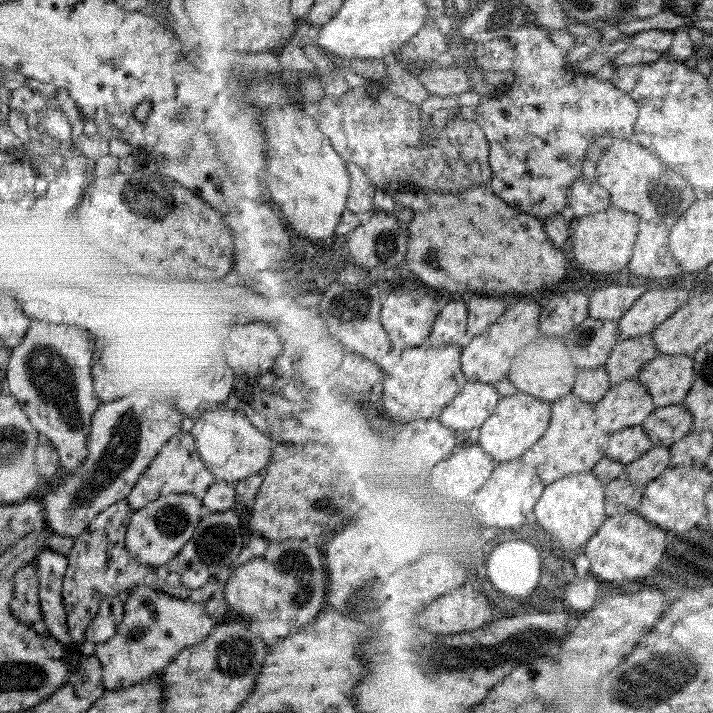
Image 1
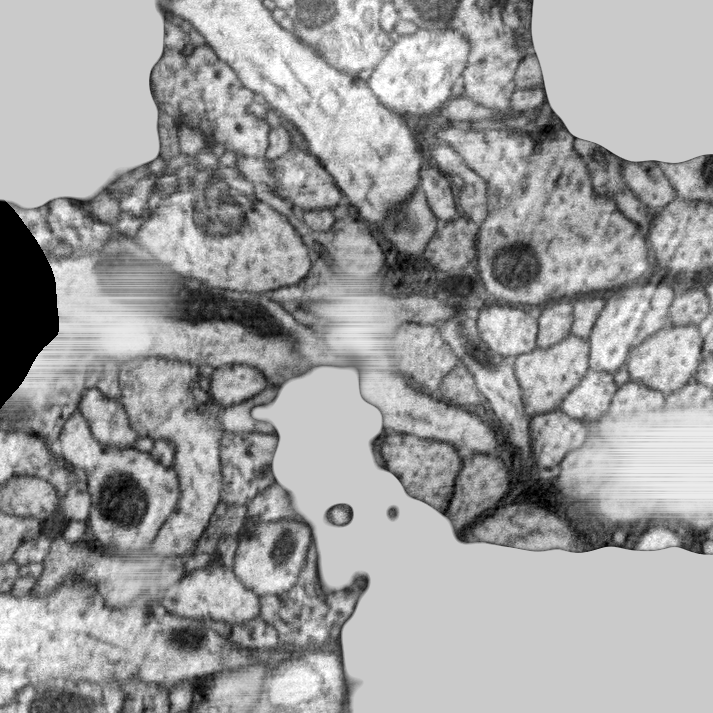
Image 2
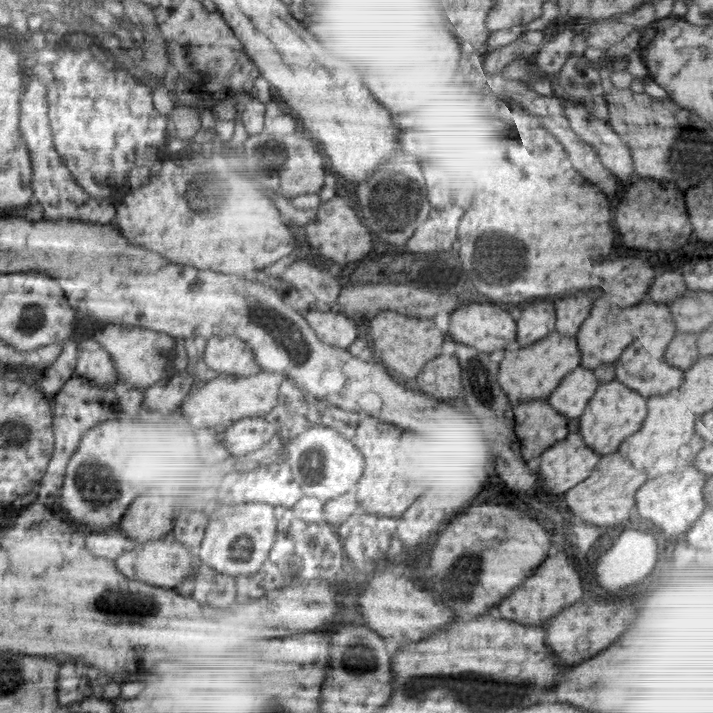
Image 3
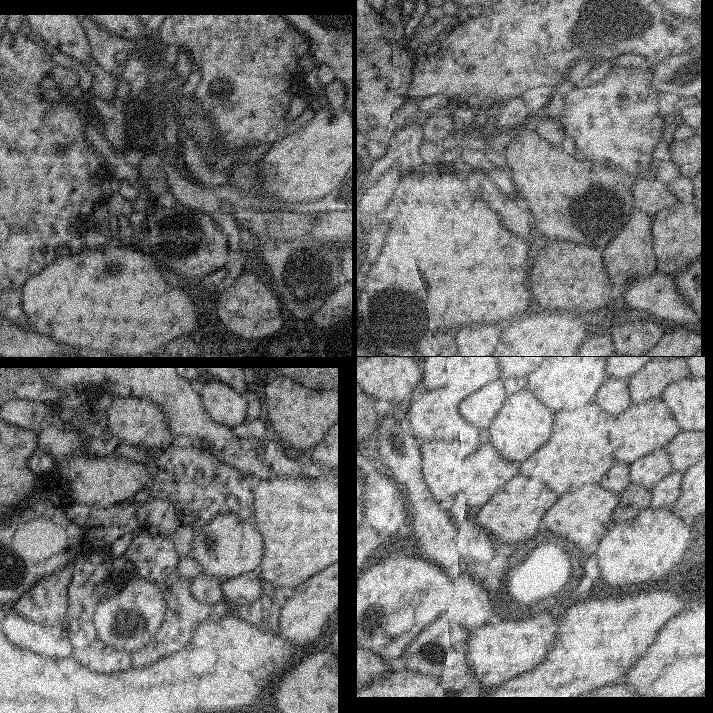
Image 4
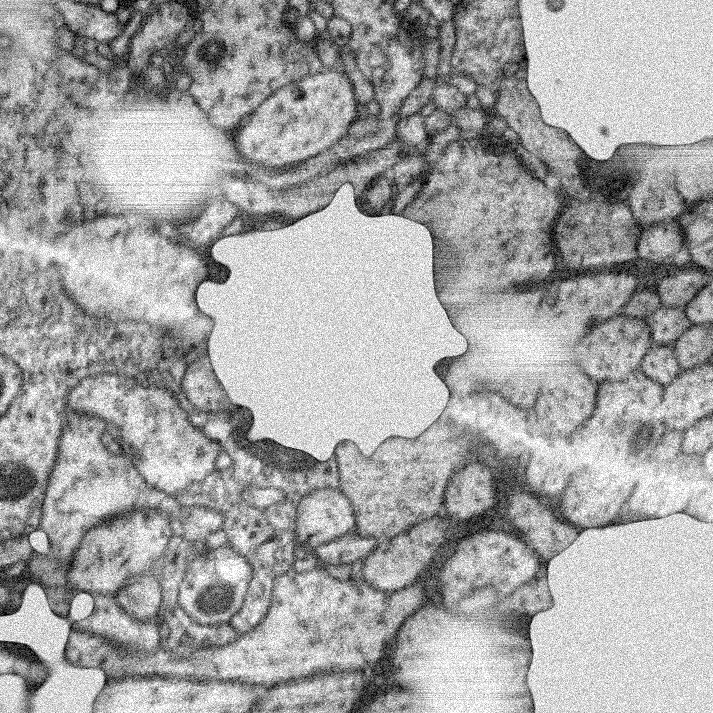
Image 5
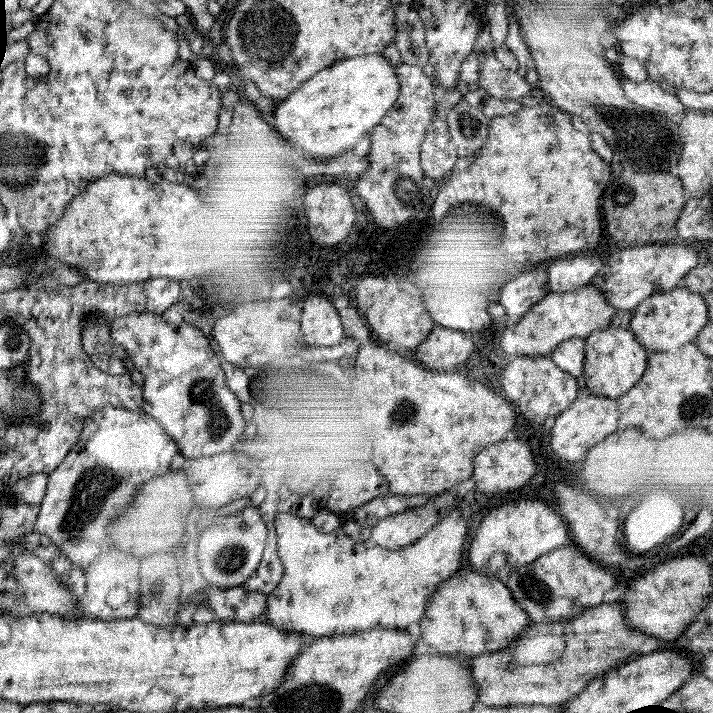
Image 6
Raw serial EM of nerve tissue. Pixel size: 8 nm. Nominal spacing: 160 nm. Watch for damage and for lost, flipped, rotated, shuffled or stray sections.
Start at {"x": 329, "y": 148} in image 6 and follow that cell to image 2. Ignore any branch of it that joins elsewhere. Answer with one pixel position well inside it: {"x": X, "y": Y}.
{"x": 416, "y": 76}

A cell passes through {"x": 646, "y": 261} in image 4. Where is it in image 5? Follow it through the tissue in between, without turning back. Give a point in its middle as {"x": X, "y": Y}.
{"x": 656, "y": 199}

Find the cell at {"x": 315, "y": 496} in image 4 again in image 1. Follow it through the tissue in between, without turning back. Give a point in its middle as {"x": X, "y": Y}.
{"x": 302, "y": 495}

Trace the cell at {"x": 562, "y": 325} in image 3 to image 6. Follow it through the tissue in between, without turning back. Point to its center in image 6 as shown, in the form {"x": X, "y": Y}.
{"x": 571, "y": 274}

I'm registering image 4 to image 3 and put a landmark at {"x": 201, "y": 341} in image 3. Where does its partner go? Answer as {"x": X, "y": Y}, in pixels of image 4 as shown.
{"x": 100, "y": 410}

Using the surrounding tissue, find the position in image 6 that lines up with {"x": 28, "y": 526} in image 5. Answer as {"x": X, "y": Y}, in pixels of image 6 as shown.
{"x": 50, "y": 472}

